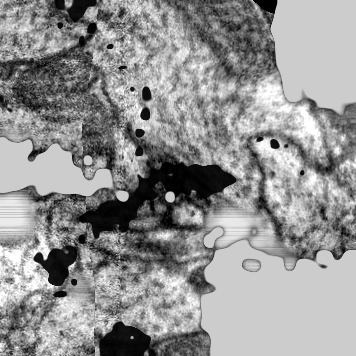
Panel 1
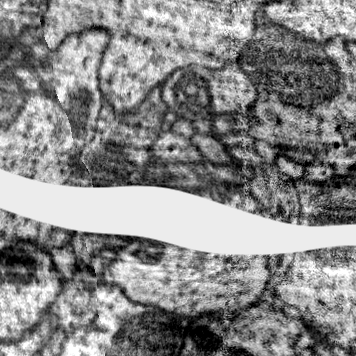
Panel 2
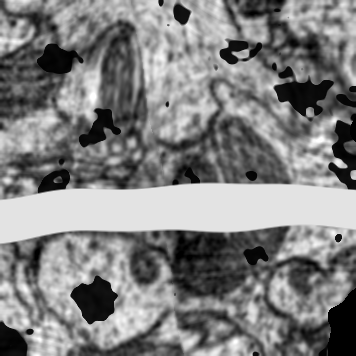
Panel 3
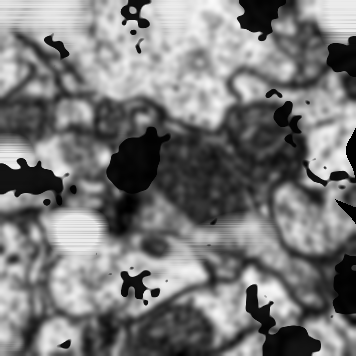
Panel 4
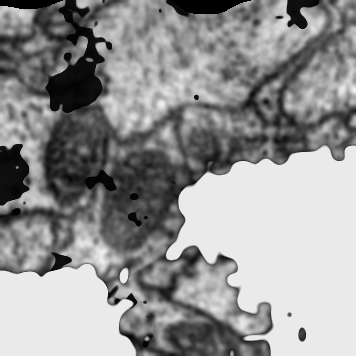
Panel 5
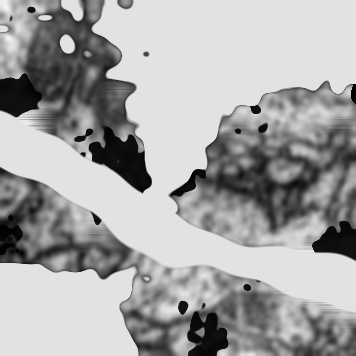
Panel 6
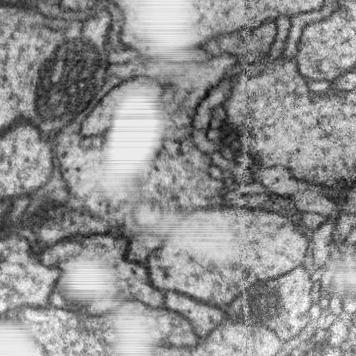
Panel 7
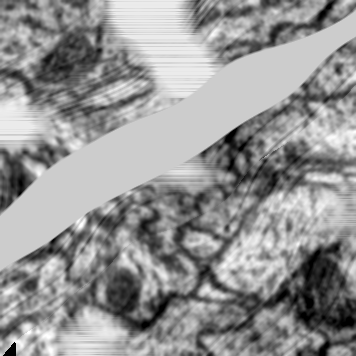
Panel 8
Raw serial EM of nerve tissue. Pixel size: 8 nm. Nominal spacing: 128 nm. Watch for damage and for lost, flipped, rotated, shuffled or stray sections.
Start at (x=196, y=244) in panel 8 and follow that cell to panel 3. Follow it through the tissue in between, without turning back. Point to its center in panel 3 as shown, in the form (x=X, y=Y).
(x=217, y=331)

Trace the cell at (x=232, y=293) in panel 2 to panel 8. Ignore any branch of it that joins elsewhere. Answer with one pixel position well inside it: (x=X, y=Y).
(x=277, y=233)

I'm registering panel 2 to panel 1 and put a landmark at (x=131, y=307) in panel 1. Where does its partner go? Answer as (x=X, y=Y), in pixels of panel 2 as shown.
(x=215, y=288)

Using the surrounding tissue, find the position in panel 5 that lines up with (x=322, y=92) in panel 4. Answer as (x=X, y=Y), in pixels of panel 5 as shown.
(x=26, y=121)

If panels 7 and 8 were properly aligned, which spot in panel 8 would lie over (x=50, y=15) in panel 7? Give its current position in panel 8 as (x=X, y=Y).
(x=58, y=12)

